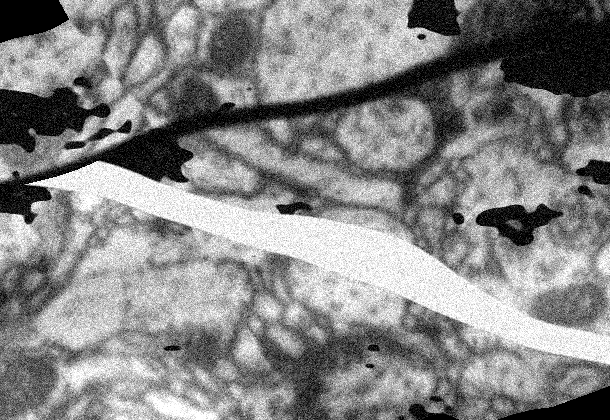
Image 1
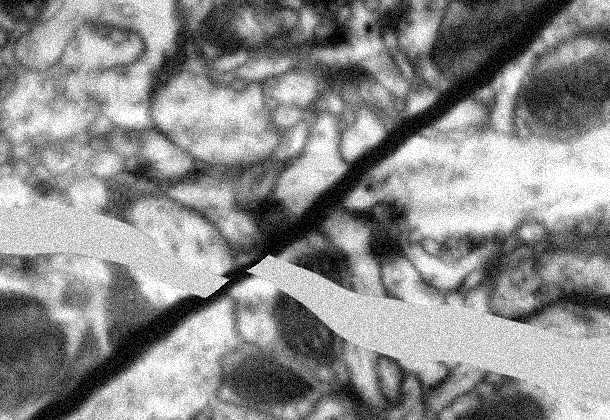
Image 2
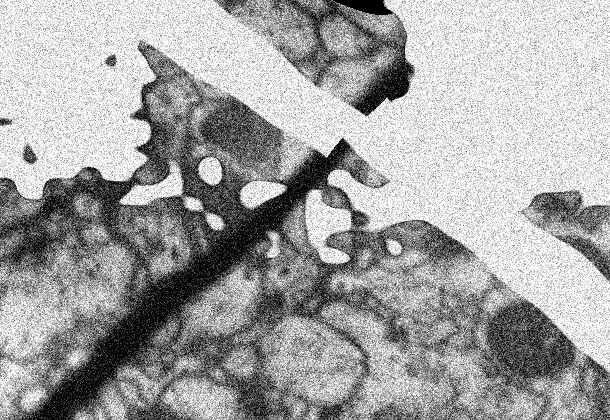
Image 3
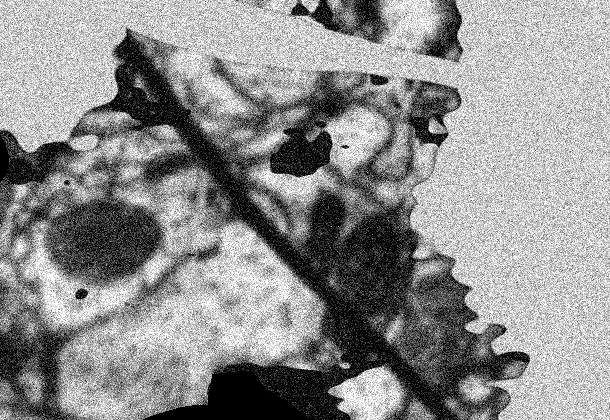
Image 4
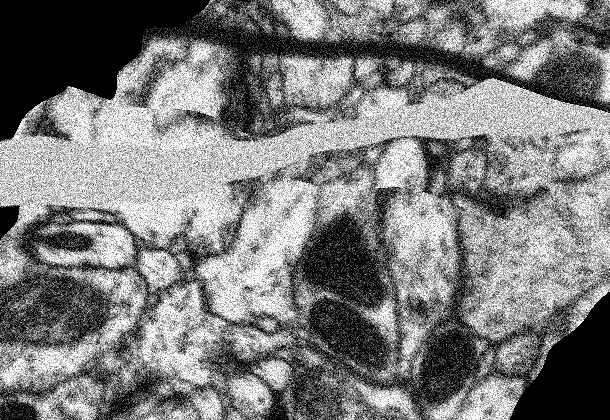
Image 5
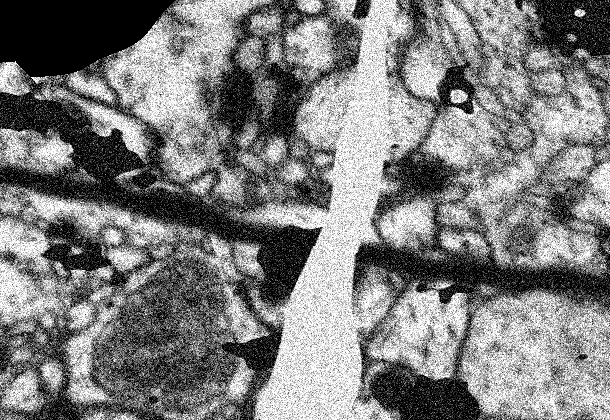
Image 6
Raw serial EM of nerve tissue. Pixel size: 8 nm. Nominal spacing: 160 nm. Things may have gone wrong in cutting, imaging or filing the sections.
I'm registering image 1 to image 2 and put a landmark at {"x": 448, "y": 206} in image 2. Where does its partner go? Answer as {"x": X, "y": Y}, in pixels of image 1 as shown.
{"x": 118, "y": 260}

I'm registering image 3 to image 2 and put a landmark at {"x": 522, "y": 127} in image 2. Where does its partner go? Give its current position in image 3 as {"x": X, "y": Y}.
{"x": 0, "y": 373}

